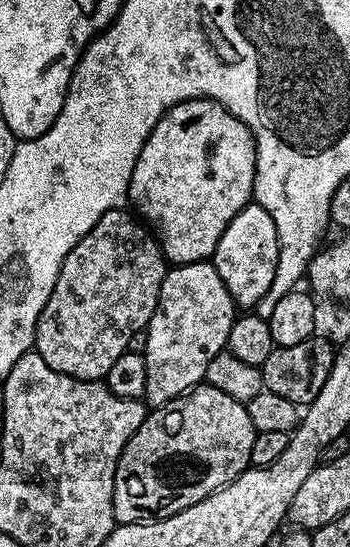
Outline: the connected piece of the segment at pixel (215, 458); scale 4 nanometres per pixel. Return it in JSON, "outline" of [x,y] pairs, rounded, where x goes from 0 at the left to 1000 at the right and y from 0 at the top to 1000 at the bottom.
{"outline":[[[594,702],[554,706],[540,718],[429,748],[386,797],[363,804],[334,843],[323,894],[326,956],[360,962],[389,954],[449,954],[546,929],[546,921],[569,921],[569,914],[603,907],[714,857],[717,812],[729,812],[734,793],[709,740],[660,731],[649,717],[626,717],[626,709]]]}

